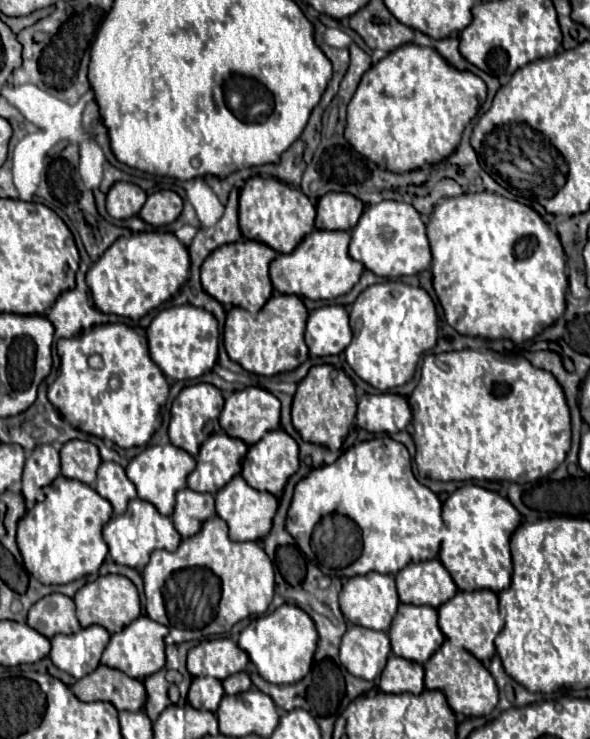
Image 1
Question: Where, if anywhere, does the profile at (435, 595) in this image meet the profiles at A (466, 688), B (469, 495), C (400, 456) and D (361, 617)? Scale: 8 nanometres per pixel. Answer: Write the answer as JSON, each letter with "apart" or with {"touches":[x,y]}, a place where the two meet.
{"A":"apart","B":{"touches":[449,574]},"C":{"touches":[416,561]},"D":{"touches":[396,588]}}

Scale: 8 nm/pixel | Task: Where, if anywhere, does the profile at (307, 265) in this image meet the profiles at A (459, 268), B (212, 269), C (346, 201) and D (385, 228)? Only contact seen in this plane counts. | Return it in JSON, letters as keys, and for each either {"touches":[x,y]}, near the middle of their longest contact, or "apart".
{"A":"apart","B":{"touches":[269,275]},"C":{"touches":[331,229]},"D":{"touches":[350,255]}}

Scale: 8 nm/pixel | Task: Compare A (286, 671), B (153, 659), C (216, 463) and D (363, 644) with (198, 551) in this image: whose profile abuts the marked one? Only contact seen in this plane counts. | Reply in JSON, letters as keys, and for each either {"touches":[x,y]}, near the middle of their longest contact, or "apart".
{"A":{"touches":[259,614]},"B":{"touches":[162,625]},"C":"apart","D":"apart"}

